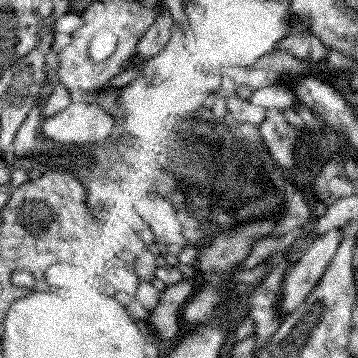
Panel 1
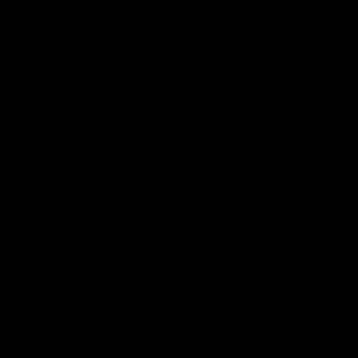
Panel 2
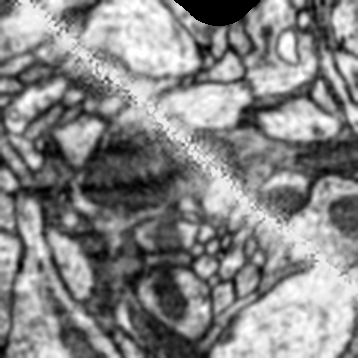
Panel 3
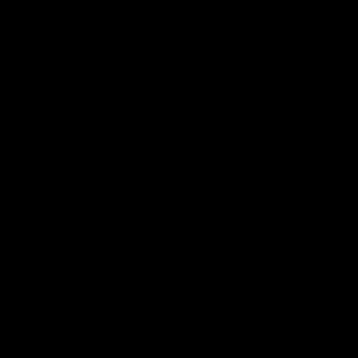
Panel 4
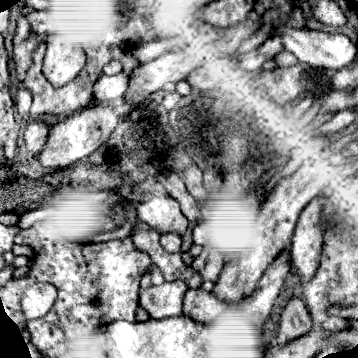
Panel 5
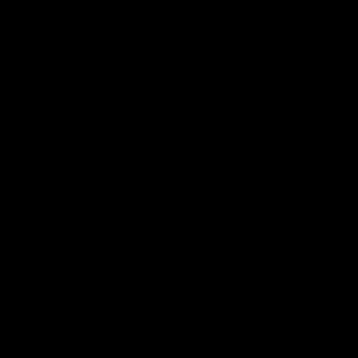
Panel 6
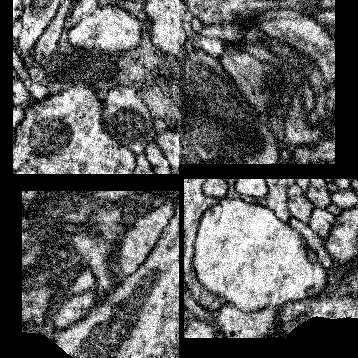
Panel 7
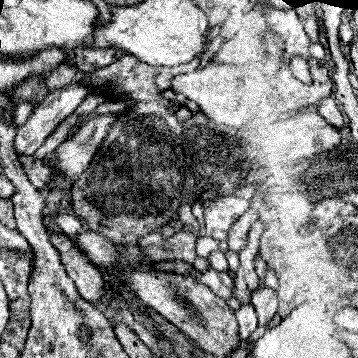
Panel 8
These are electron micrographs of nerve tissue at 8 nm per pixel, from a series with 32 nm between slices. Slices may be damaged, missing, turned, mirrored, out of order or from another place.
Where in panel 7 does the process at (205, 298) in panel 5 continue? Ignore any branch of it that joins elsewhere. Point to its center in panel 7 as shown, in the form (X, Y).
(322, 221)

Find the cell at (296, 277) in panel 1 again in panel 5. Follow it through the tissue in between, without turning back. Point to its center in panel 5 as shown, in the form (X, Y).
(307, 247)

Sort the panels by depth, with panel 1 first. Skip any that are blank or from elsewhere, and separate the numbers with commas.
1, 7, 3, 8, 5

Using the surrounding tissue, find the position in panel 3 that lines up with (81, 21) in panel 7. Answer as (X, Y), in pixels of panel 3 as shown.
(331, 114)

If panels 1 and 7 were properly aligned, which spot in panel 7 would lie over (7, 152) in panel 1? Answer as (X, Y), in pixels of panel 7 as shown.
(25, 65)

